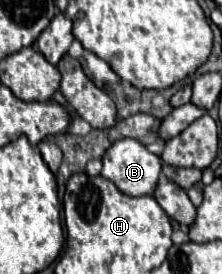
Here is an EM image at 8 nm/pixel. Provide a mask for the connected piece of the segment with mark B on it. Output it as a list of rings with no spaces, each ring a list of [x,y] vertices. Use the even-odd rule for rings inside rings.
[[[136,139],[116,141],[102,157],[102,175],[122,193],[132,197],[150,195],[156,189],[162,161]]]

